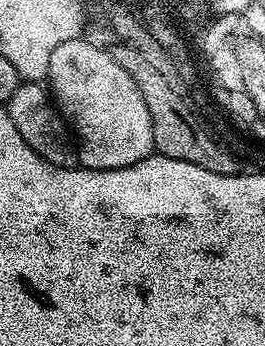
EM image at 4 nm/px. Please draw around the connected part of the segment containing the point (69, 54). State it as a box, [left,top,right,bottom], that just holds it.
[46,37,154,171]

